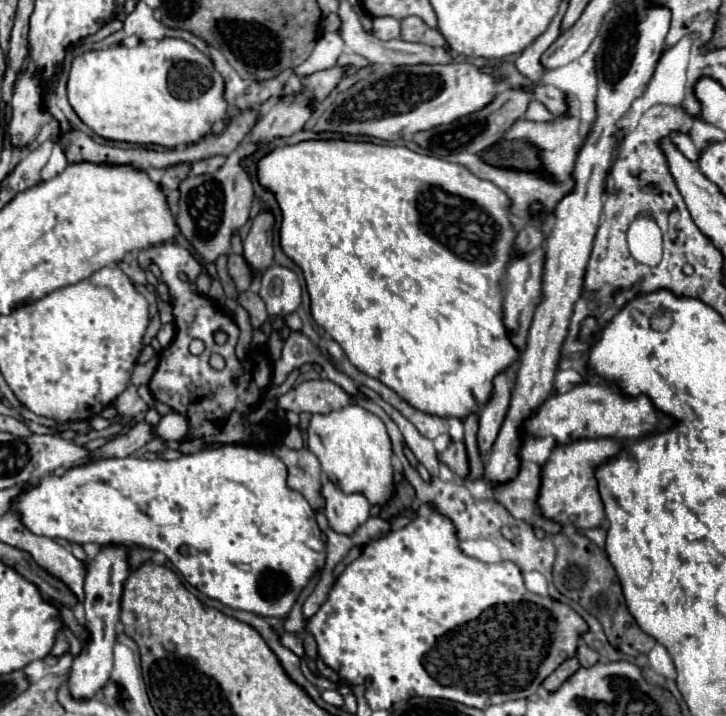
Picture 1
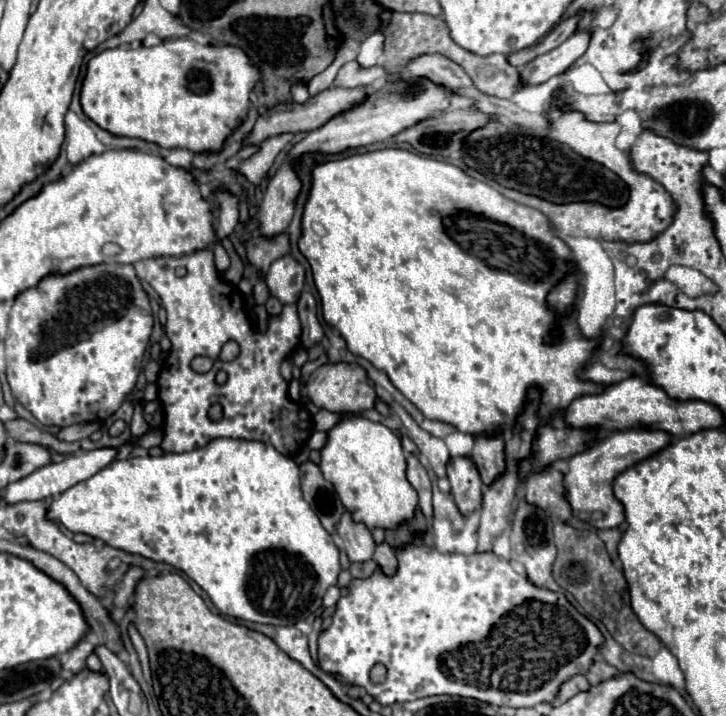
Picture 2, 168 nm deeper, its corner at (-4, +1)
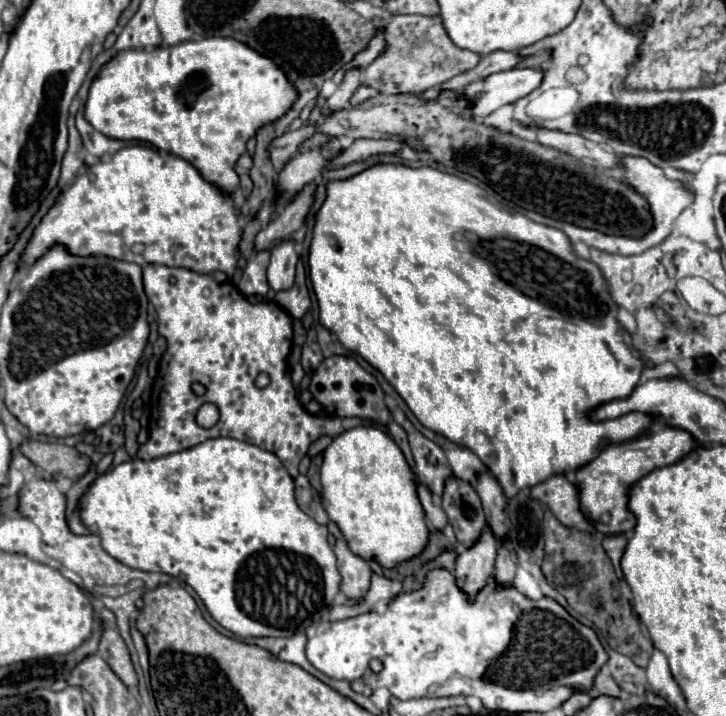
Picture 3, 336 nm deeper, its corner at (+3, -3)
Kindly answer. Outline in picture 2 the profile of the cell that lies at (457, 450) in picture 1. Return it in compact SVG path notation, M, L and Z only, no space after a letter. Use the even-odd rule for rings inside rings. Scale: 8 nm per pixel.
M453 458L447 464L447 476L451 482L451 494L463 516L469 516L475 508L481 506L483 482L479 470L471 458Z

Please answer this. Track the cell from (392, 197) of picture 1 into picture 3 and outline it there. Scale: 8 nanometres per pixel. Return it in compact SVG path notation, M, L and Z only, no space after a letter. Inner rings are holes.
M378 164L350 180L338 180L328 184L328 198L316 216L314 238L312 238L312 256L308 258L312 266L312 288L320 304L320 322L328 330L336 332L338 340L350 352L362 354L362 358L380 370L384 378L396 388L404 398L414 416L432 432L440 432L448 440L472 448L480 460L496 474L504 494L512 498L518 490L526 486L536 486L556 474L566 474L578 470L598 456L598 452L610 444L628 442L650 432L654 418L642 412L630 412L616 420L592 422L588 416L602 406L604 402L616 398L628 398L636 388L646 360L636 358L624 342L626 330L618 322L618 304L612 302L608 284L600 268L574 254L572 242L564 232L538 224L524 214L508 212L494 196L490 196L480 186L440 172L436 168L406 168L394 164Z

